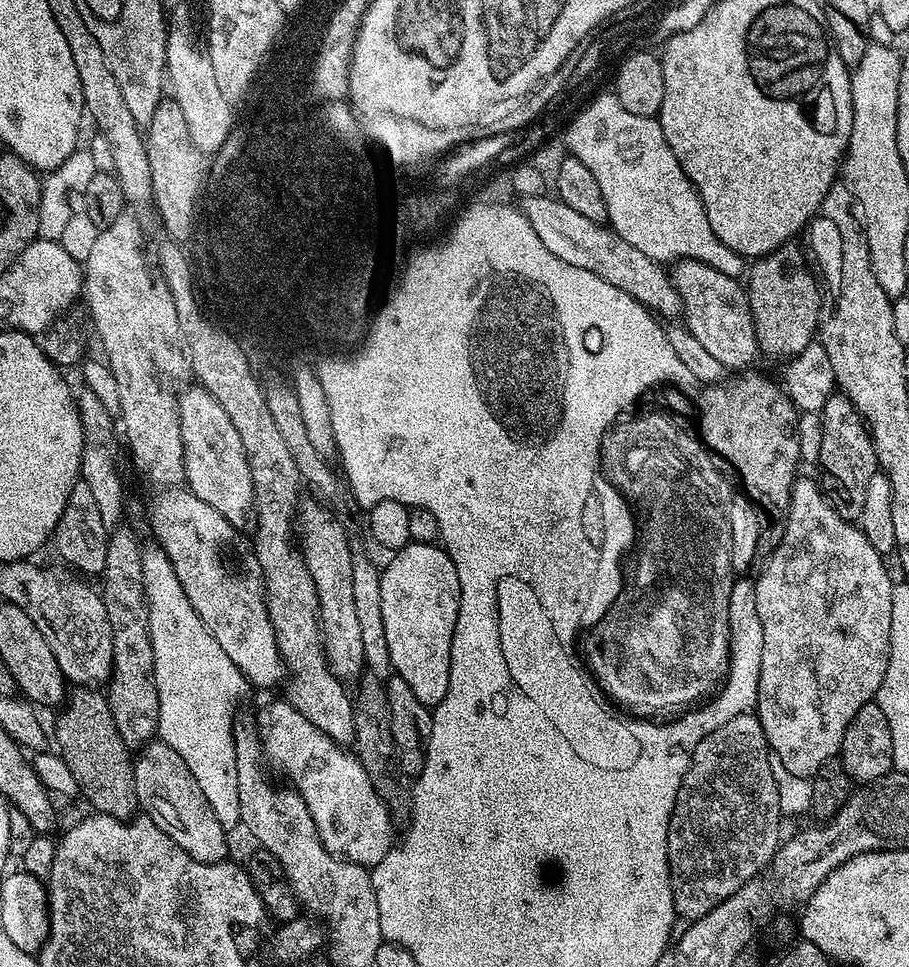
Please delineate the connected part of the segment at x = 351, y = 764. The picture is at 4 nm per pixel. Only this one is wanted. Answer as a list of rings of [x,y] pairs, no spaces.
[[[279,699],[270,701],[254,716],[254,723],[260,729],[265,761],[273,769],[276,767],[288,779],[285,781],[296,789],[302,802],[306,802],[306,810],[310,810],[310,818],[314,818],[314,826],[326,851],[370,870],[394,847],[394,818],[388,813],[388,806],[378,798],[366,770],[362,770],[345,745],[335,744],[318,730],[318,726],[302,718],[287,699]]]

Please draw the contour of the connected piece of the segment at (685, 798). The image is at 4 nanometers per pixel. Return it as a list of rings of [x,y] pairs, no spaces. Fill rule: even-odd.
[[[743,712],[698,742],[670,814],[668,865],[677,917],[684,919],[685,916],[685,921],[691,922],[702,918],[702,914],[710,914],[714,906],[726,902],[726,898],[746,886],[746,882],[765,871],[782,843],[780,823],[778,786],[774,782],[774,770],[770,770],[766,734],[757,716],[752,712]]]

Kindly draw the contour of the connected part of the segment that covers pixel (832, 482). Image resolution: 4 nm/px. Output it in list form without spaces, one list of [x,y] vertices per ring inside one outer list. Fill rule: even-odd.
[[[833,394],[819,413],[822,422],[822,444],[818,468],[825,472],[822,488],[832,501],[836,513],[844,520],[859,521],[866,485],[878,471],[876,451],[860,411],[843,394]]]

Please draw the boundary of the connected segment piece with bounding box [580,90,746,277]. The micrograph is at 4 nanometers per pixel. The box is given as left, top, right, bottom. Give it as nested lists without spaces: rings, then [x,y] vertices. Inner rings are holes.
[[[604,90],[599,95],[604,99],[604,108],[596,108],[596,116],[588,116],[588,124],[580,124],[580,132],[588,134],[588,142],[598,144],[598,154],[590,154],[580,161],[590,166],[590,174],[594,174],[594,179],[598,181],[598,186],[602,190],[602,198],[606,198],[607,223],[612,231],[626,238],[630,246],[642,250],[642,254],[646,254],[646,258],[651,260],[661,262],[701,260],[708,266],[722,270],[722,274],[739,277],[746,268],[745,257],[729,250],[720,241],[718,234],[710,230],[710,218],[706,218],[702,198],[684,177],[678,158],[674,158],[672,147],[662,134],[659,119],[654,116],[630,114],[630,110],[626,110],[626,106],[618,102],[615,91]]]

